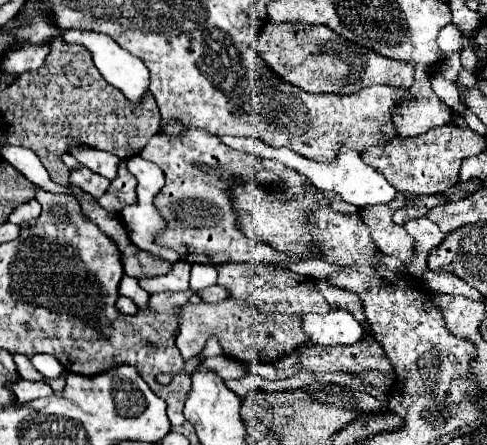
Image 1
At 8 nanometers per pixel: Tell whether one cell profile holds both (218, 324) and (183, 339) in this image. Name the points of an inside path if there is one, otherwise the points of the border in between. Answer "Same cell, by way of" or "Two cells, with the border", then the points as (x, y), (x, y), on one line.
Same cell, by way of (201, 329)

